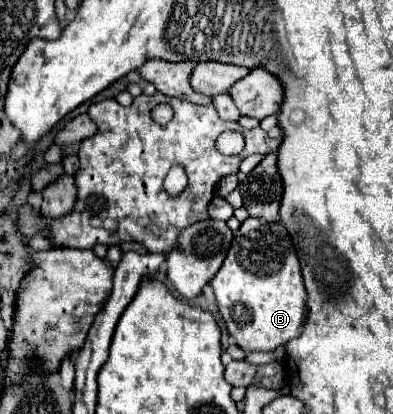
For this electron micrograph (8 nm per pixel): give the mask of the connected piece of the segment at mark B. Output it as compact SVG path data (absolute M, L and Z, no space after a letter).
M247 218L235 232L221 270L209 282L229 334L247 352L271 352L303 332L307 292L295 246L281 222Z

